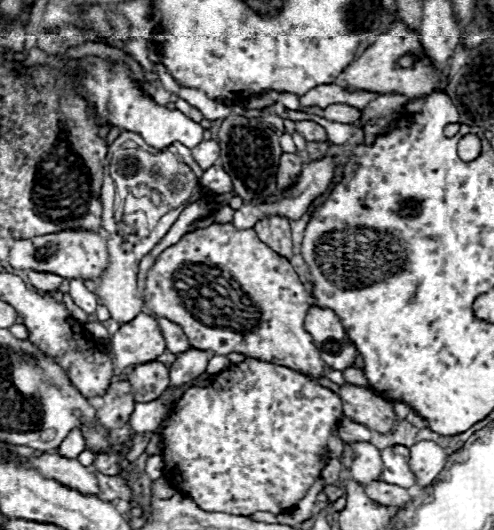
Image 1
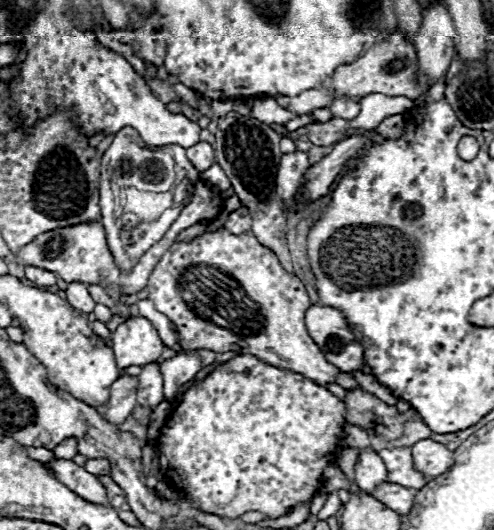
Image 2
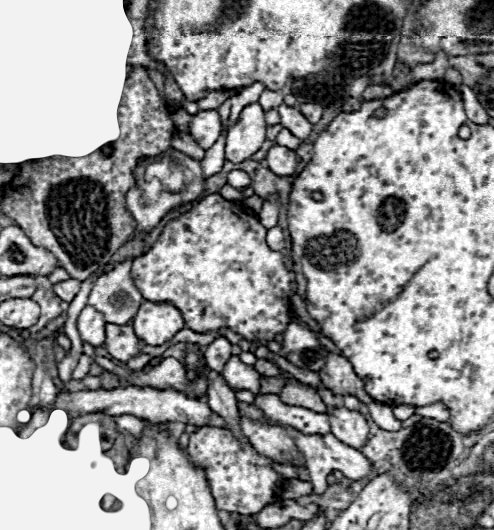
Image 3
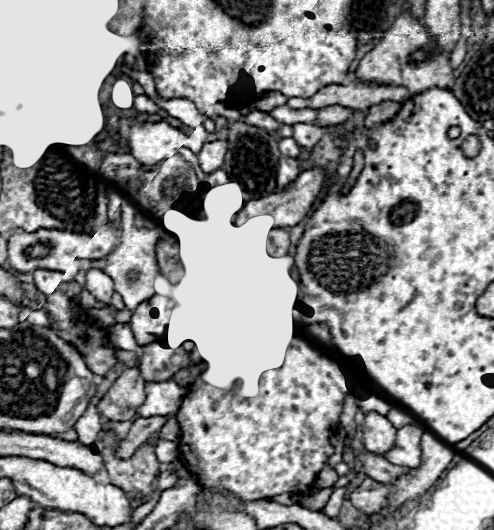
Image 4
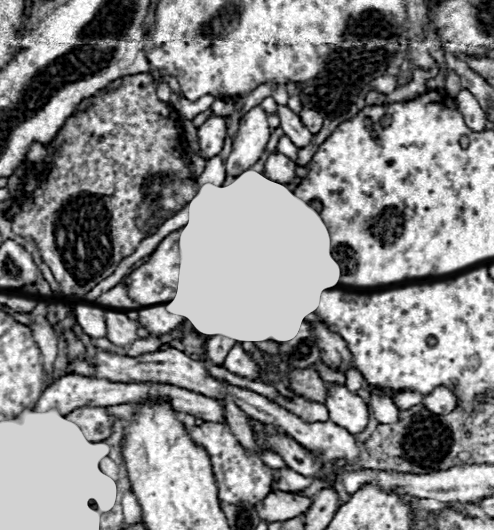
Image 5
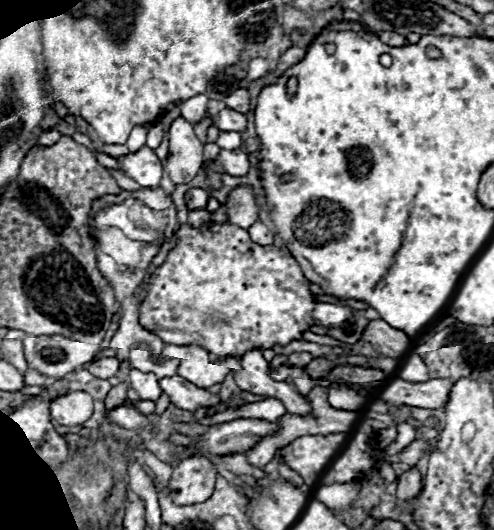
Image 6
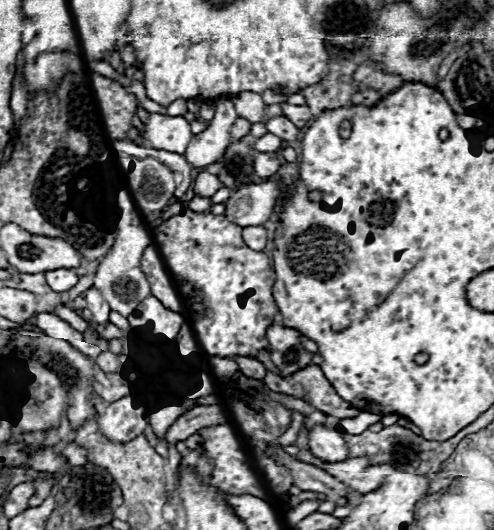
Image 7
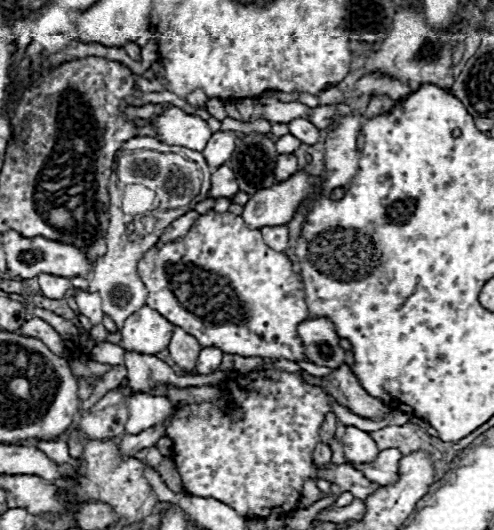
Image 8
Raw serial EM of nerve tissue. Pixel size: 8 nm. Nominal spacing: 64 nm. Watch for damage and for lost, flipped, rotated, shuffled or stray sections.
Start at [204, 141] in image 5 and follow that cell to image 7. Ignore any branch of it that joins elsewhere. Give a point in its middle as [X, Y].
[172, 134]

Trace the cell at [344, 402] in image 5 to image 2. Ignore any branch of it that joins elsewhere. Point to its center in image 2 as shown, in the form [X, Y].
[370, 470]

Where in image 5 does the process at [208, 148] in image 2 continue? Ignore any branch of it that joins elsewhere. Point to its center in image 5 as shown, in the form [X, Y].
[253, 136]

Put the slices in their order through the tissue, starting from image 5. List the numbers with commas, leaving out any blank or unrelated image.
5, 3, 6, 7, 8, 4, 1, 2

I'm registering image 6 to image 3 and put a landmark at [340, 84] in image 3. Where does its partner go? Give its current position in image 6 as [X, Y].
[250, 64]

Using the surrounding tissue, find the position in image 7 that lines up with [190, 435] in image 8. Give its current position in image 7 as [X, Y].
[218, 431]

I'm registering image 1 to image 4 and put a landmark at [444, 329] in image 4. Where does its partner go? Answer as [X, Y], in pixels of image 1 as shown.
[445, 325]

